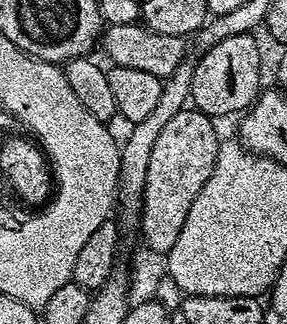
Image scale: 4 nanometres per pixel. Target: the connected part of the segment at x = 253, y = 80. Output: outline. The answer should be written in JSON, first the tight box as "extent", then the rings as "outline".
{"extent":[190,34,263,116],"outline":[[[254,34],[230,35],[202,52],[195,63],[190,102],[209,116],[235,115],[246,112],[259,98],[259,74],[263,71],[263,55]]]}

